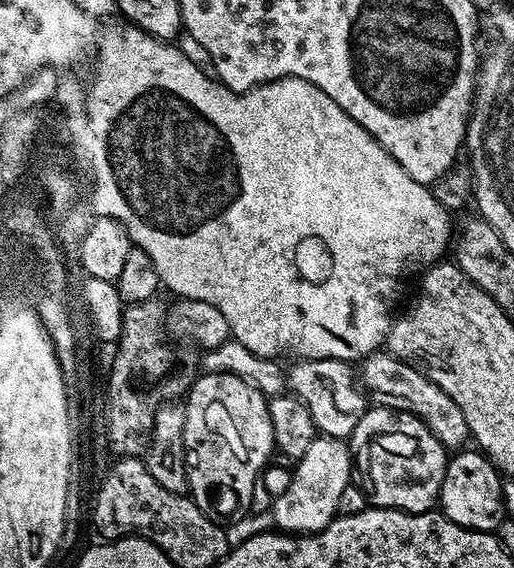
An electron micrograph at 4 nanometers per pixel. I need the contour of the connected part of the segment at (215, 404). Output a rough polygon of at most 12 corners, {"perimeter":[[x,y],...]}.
{"perimeter":[[232,372],[185,397],[187,483],[250,509],[276,451],[268,397]]}

